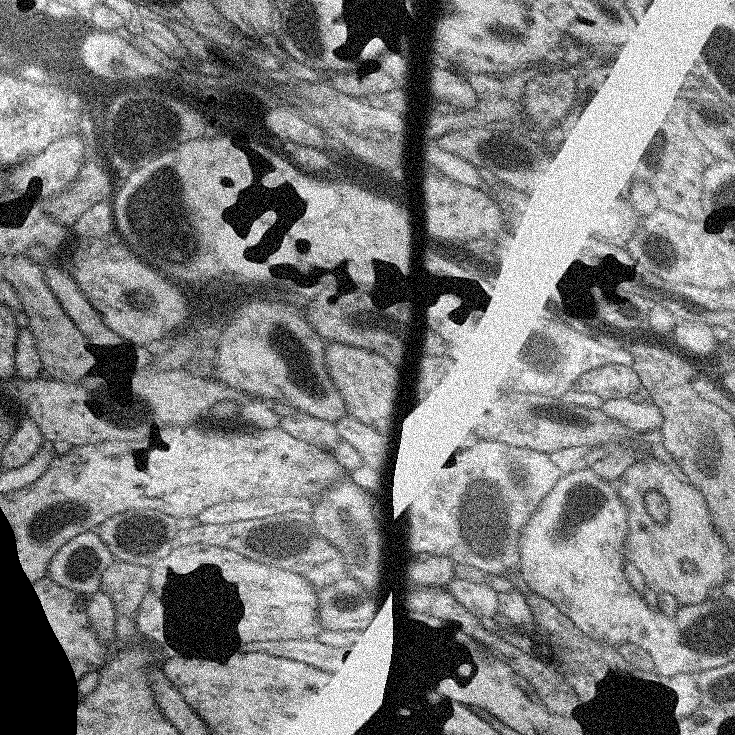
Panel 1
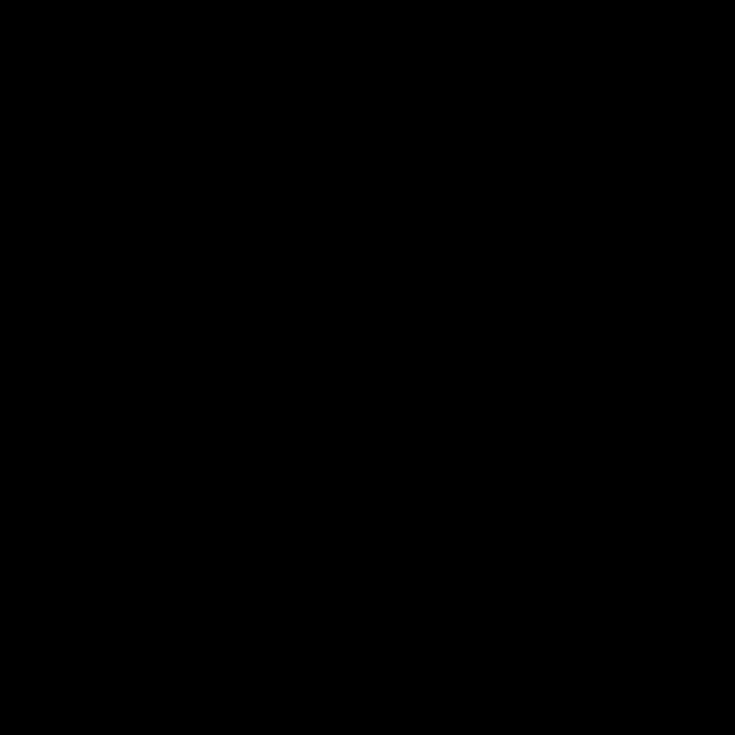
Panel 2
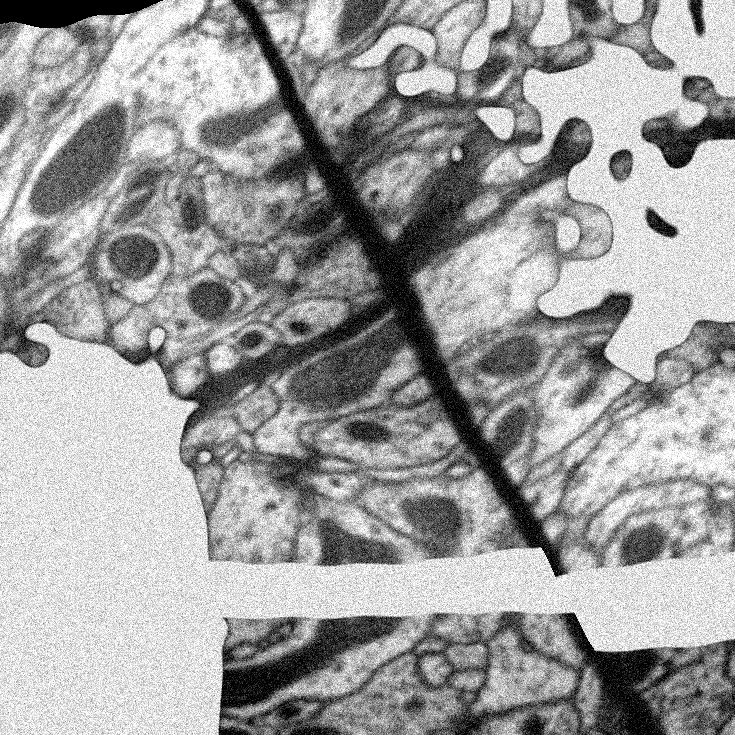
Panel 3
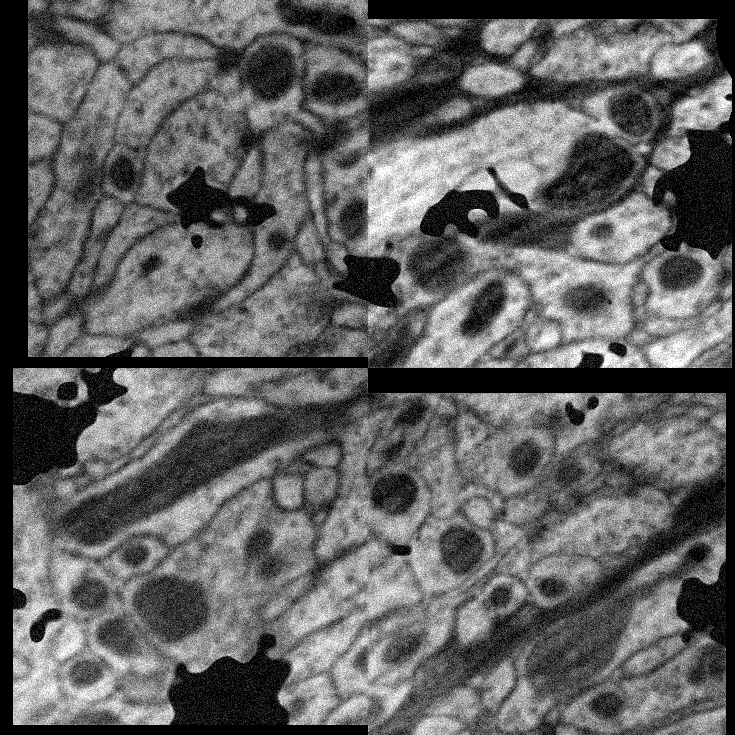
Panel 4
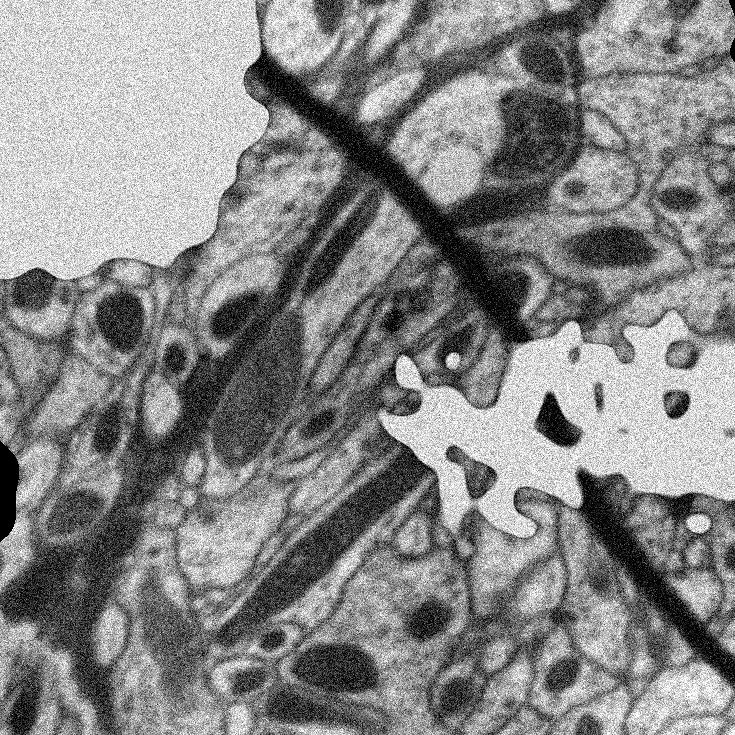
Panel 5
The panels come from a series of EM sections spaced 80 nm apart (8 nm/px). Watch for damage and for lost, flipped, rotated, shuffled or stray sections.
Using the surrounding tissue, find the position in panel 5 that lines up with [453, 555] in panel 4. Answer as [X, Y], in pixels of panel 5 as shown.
[117, 325]

